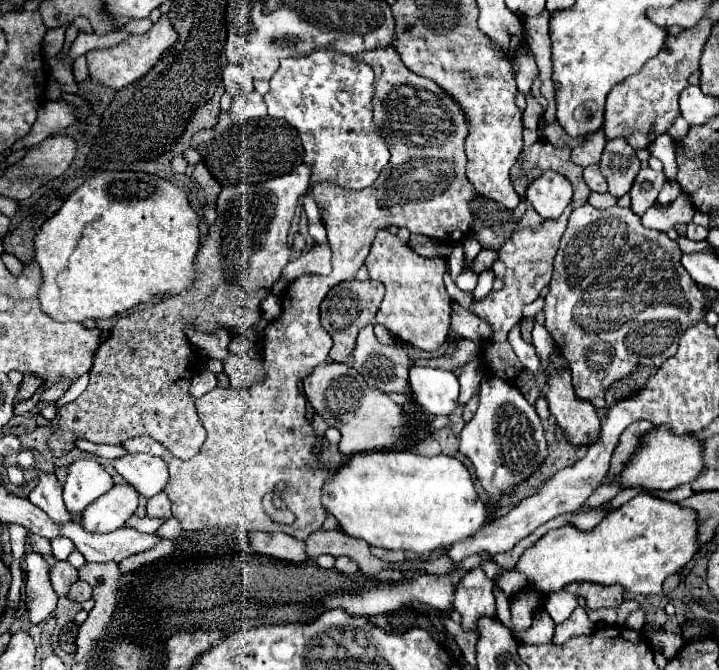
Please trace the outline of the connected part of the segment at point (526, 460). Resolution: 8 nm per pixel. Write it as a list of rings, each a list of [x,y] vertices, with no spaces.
[[[487,378],[481,382],[479,396],[481,400],[475,416],[459,434],[459,450],[471,460],[475,478],[489,494],[489,504],[497,508],[499,498],[509,494],[519,482],[527,480],[547,458],[547,442],[541,418],[517,388],[503,380]]]

